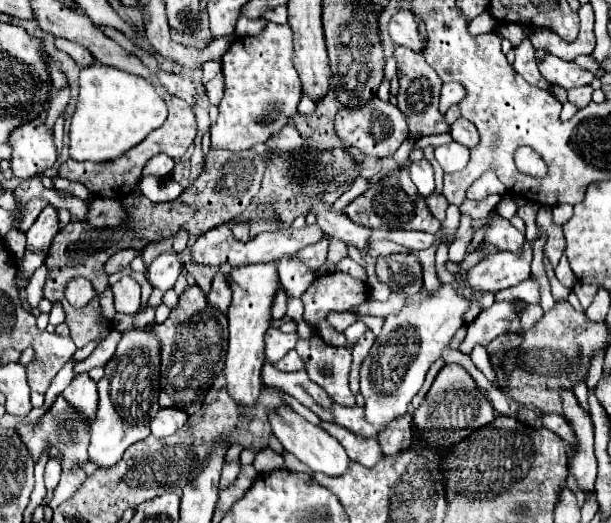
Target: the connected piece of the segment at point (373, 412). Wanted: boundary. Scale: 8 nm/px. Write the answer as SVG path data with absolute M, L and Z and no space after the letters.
M442 283L438 291L420 291L408 297L406 305L384 319L384 327L376 337L368 357L360 369L360 393L364 395L366 421L386 429L394 419L408 411L408 403L420 391L426 371L442 357L456 331L464 325L464 313L470 309L470 299L458 295L452 283Z

